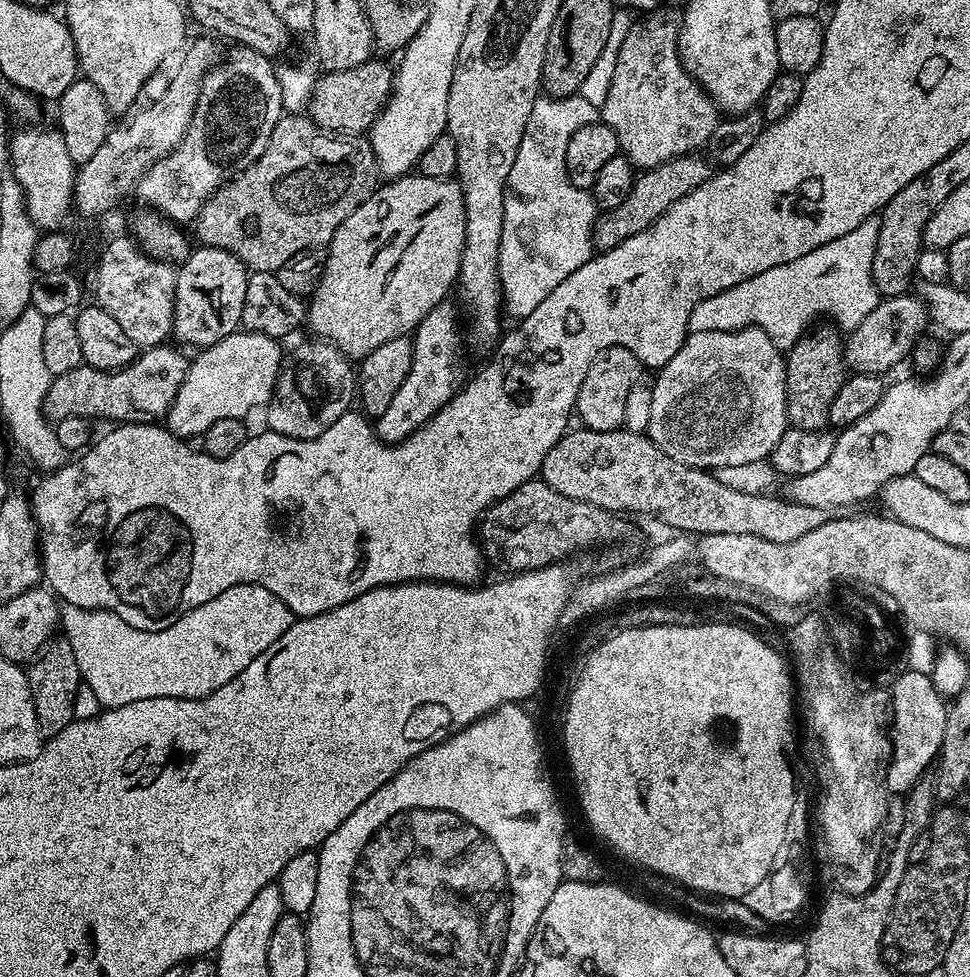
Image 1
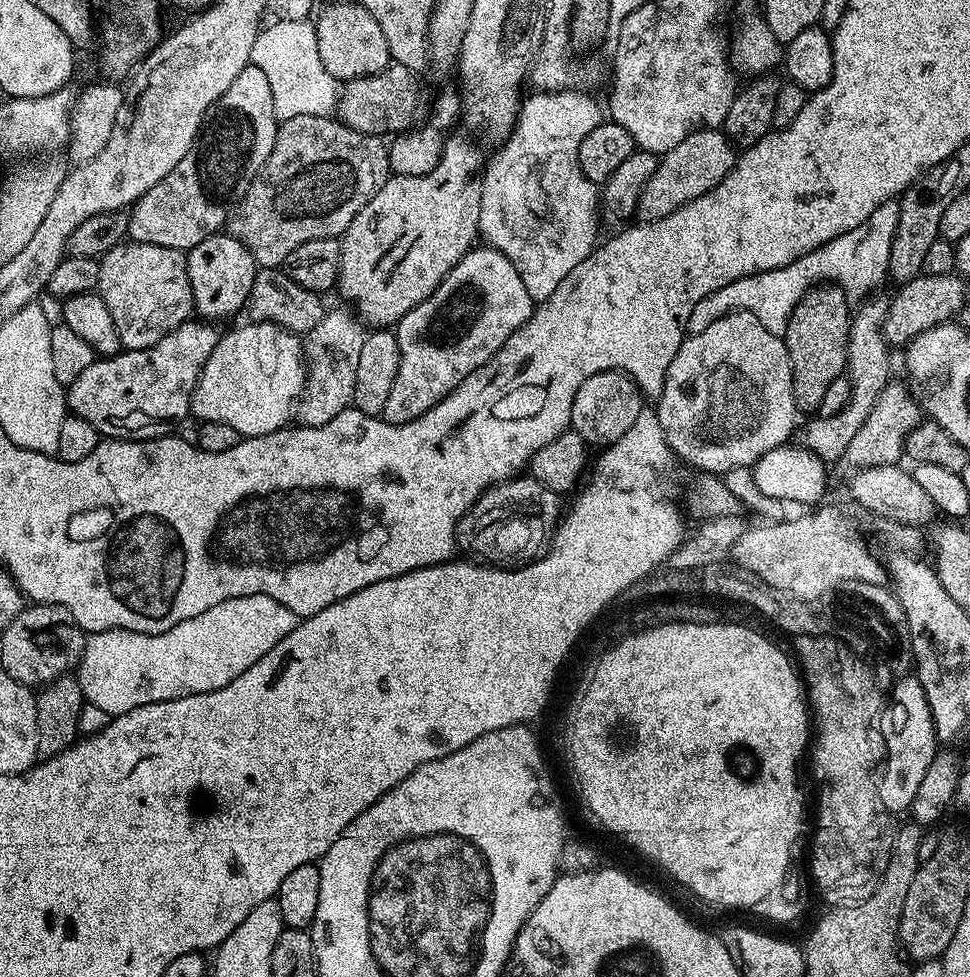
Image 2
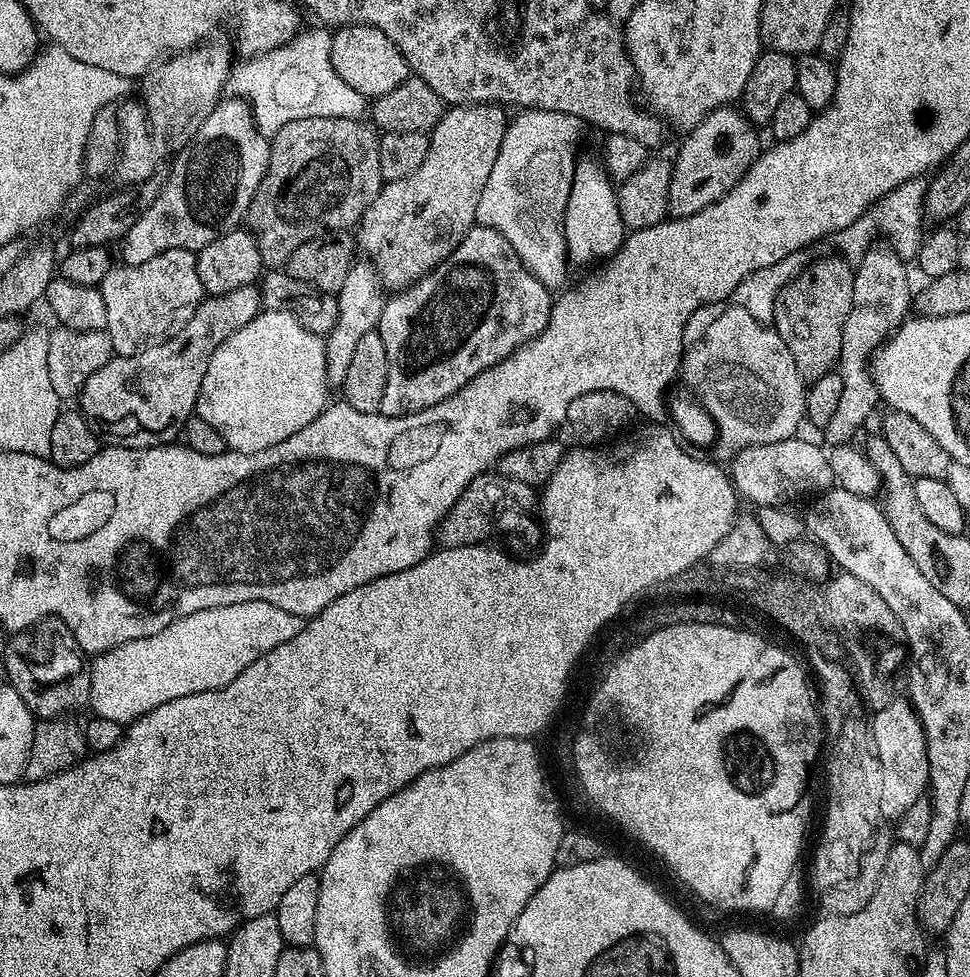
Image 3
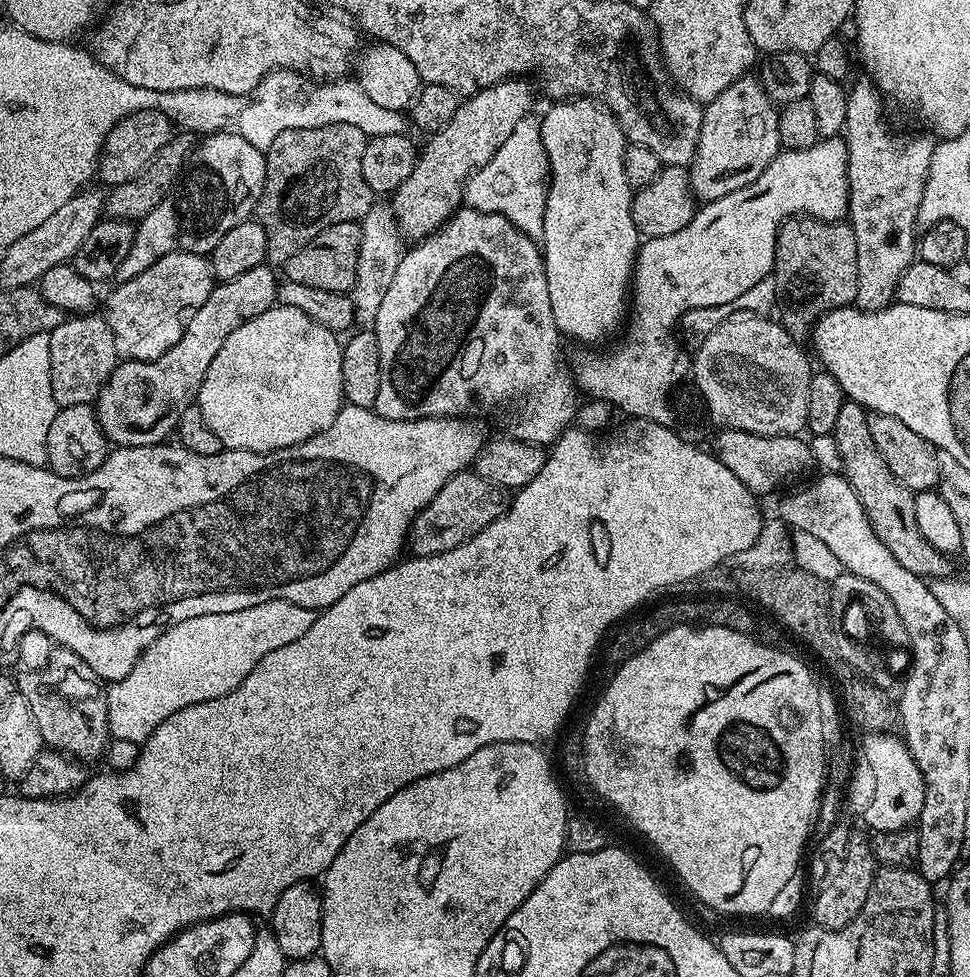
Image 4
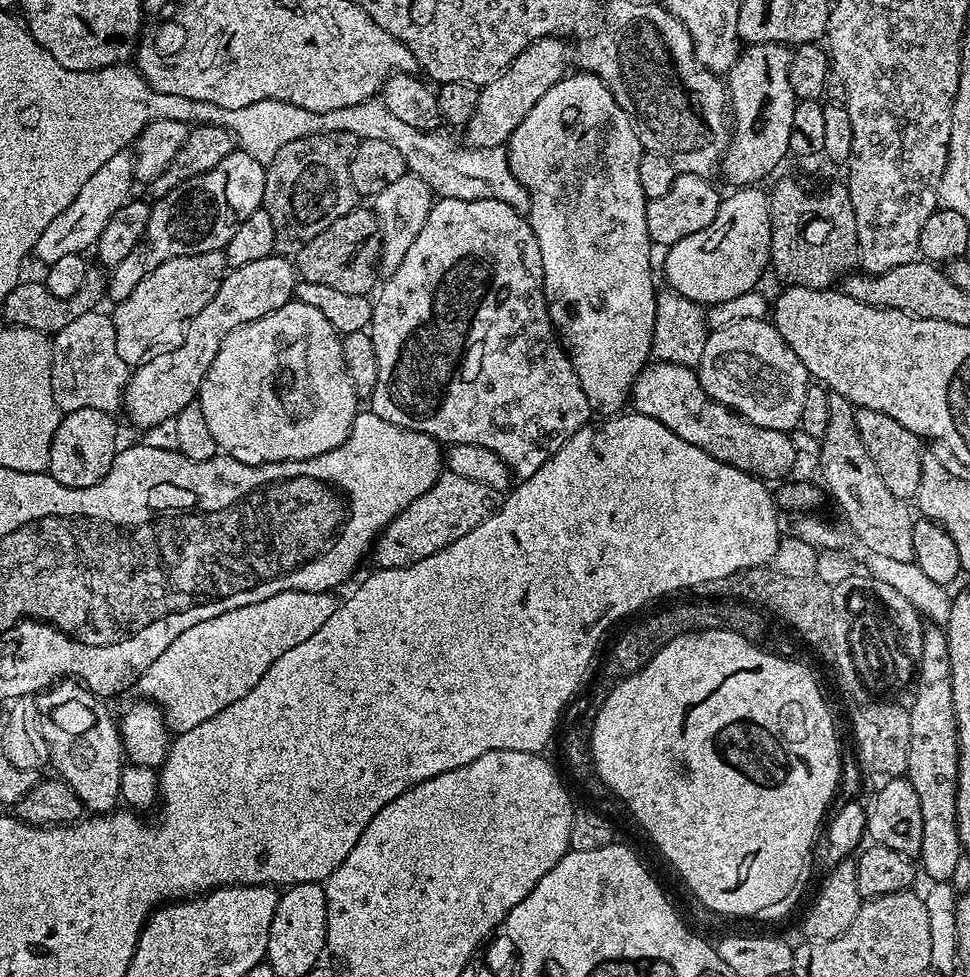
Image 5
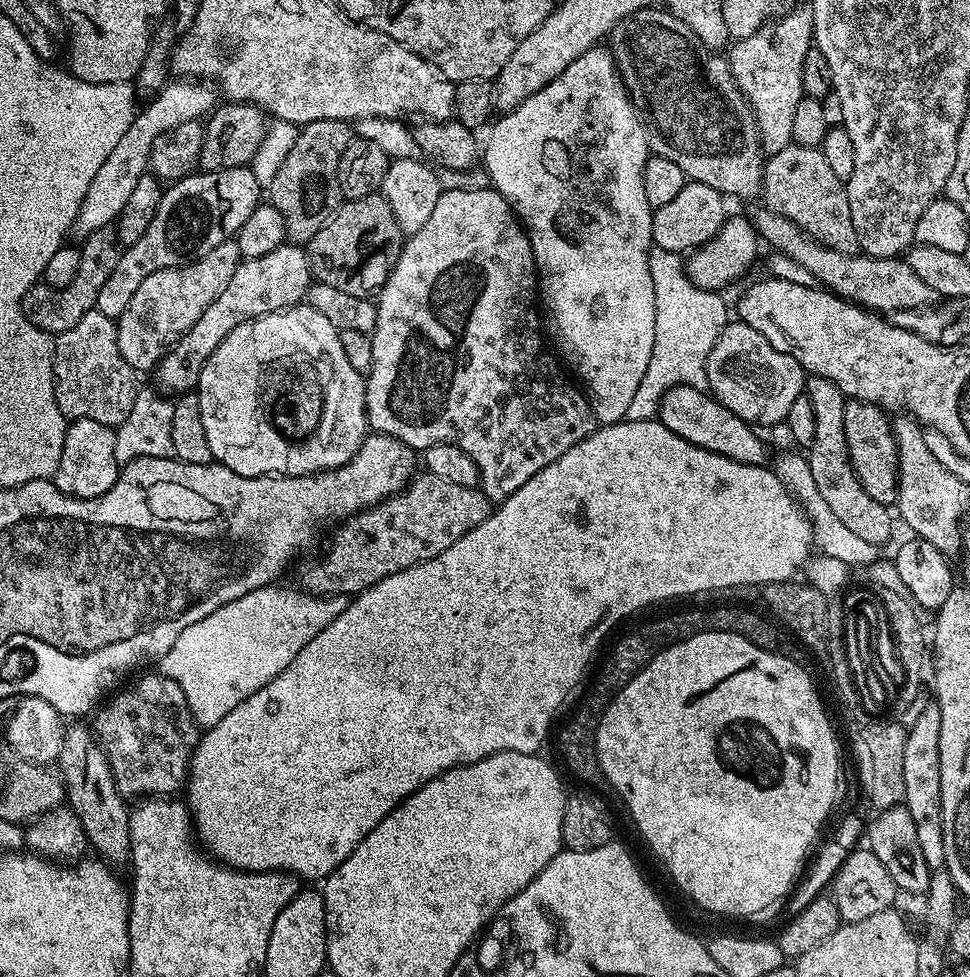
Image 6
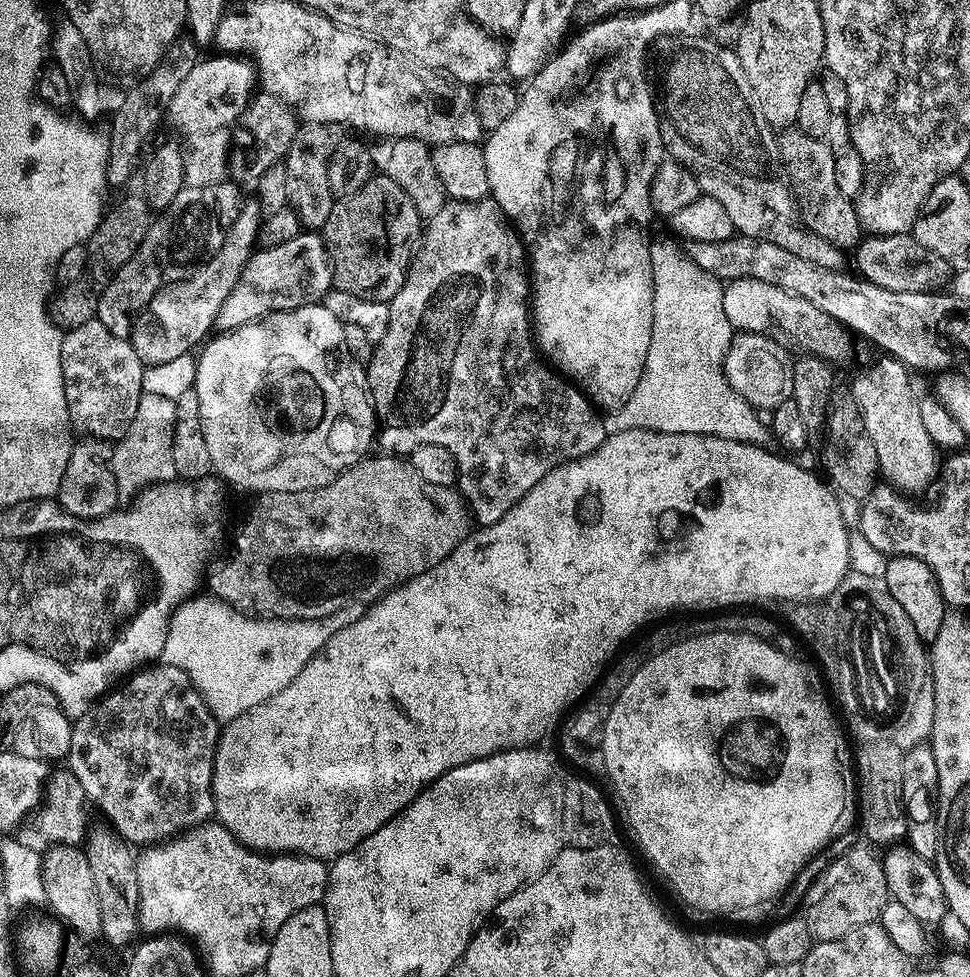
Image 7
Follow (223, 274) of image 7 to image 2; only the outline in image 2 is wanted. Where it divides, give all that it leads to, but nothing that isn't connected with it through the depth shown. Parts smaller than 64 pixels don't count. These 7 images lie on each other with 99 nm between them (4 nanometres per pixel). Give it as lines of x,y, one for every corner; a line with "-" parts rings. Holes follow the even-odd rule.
122,242
118,247
111,248
105,256
99,257
99,262
98,295
106,302
106,310
110,310
110,318
114,318
114,330
118,330
121,349
142,350
154,346
154,342
170,334
170,330
174,330
193,315
188,257
181,249

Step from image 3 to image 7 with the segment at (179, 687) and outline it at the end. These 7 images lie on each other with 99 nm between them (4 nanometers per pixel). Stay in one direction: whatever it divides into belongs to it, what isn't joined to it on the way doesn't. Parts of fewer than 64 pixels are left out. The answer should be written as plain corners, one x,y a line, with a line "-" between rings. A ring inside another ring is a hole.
194,598
187,604
181,605
172,616
172,621
168,623
162,660
170,666
178,666
178,670
187,674
217,722
238,718
246,714
246,710
278,694
278,690
290,686
290,682
294,682
294,678
302,672
302,666
310,662
310,658
322,648
324,643
334,634
338,634
338,630
350,626
350,622
357,620
362,611
359,604
343,604
342,607
335,608
329,616
317,620
257,618
222,599
200,599

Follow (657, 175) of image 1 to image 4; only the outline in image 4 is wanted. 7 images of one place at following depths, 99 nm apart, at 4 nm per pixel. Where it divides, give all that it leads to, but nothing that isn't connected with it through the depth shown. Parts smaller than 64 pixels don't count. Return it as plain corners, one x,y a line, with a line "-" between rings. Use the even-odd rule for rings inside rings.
755,75
741,76
726,86
718,98
707,101
703,109
698,146
687,170
693,196
707,202
750,186
782,149
778,138
780,113

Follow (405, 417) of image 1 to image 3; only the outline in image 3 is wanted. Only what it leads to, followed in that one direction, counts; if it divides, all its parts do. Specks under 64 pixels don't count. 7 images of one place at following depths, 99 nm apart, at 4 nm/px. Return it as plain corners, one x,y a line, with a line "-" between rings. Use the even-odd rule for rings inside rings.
483,226
472,227
462,238
460,245
437,268
431,268
421,280
415,280
409,288
401,288
385,299
378,331
382,343
386,345
388,369
386,370
386,391
382,393
380,415
405,416
406,414
414,414
418,410
426,410
430,406
450,398
450,394
462,390
462,386
466,386
466,382
470,382
482,370
502,362
515,348
527,344
535,336
542,334
542,330
552,313
553,299
554,296
550,289
542,282
538,282
538,278
534,278
534,274
530,274
530,270
524,268
522,258
518,258
518,254
514,254
514,246
510,246
510,242
506,242
506,238
502,238
502,234
498,234
498,230

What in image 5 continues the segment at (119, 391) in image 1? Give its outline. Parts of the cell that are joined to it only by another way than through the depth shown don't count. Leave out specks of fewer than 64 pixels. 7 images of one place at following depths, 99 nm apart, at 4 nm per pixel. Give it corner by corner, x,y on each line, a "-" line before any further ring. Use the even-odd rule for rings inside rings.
273,254
258,258
258,262
246,262
246,266
231,269
218,286
218,294
214,294
214,298
206,302
198,314
194,314
184,330
182,342
174,348
157,351
129,375
128,384
124,387
122,412
140,430
154,427
166,419
175,419
182,406
193,403
199,397
204,376
224,339
238,326
266,318
266,314
274,314
274,310
282,310
282,306
294,299
297,283
293,261
287,256

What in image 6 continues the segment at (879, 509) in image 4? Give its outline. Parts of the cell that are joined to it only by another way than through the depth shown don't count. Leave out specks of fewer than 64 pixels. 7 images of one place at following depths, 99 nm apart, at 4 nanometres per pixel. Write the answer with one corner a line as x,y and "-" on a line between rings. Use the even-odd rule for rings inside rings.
809,375
806,380
806,395
814,406
816,433
814,442
806,449
806,457
814,474
815,485
822,494
823,500
834,510
835,517
863,541
884,546
892,536
892,516
889,505
874,502
866,490
862,490
862,482
858,482
856,473
852,471
852,463
848,461
848,447
844,433
844,411
848,405
844,392
830,382
830,378

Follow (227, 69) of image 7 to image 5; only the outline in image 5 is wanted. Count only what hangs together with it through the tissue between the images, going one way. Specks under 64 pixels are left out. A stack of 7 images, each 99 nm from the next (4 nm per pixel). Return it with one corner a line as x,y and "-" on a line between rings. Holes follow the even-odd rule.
125,150
114,154
114,158
108,159
106,166
101,166
86,178
82,190
78,190
78,198
42,230
42,238
38,238
34,249
34,256
41,260
44,266
58,262
58,258
66,254
87,253
97,242
98,234
102,234
106,222
110,222
111,216
124,204
128,203
133,195
134,185
134,156
131,151

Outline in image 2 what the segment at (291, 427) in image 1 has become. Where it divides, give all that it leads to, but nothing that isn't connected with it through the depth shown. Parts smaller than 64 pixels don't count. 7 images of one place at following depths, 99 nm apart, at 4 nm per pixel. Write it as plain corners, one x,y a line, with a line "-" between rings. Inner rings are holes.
344,308
325,311
322,322
318,322
314,330
303,333
302,347
306,365
304,393
294,413
295,419
303,427
322,426
351,405
354,377
358,371
358,350
362,350
366,328
349,309
348,312

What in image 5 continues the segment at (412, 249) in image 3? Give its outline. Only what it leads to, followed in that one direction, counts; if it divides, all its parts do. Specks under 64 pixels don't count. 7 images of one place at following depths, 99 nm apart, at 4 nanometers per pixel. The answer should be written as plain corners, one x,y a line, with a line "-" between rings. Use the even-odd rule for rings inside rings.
554,36
542,38
526,46
526,50
522,50
522,54
518,54
518,58
510,62
505,72
483,85
479,89
480,97
474,114
466,126
467,143
473,148
498,148
507,145
522,118
526,118
526,114
534,110
538,98
542,98
542,94
546,94
550,86
564,79
564,52
566,56
566,44
563,39

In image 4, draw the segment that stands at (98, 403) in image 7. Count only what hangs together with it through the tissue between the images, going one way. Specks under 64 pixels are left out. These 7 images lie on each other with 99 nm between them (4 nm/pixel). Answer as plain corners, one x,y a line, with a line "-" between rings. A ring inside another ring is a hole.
76,314
48,333
50,338
50,390
60,408
92,404
116,368
114,334
107,319
97,314

